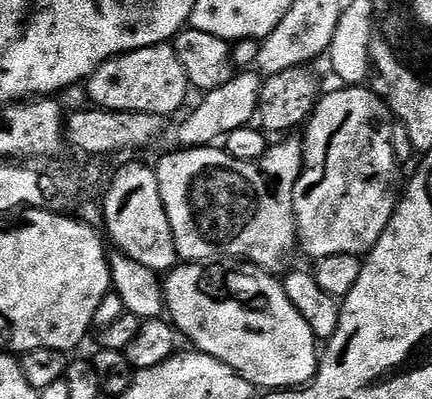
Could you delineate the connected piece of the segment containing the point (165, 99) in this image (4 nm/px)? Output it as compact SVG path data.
M174 45L146 46L118 54L108 62L100 62L86 79L87 97L96 107L104 110L128 110L150 114L178 115L187 98L189 83L185 70L175 55Z

